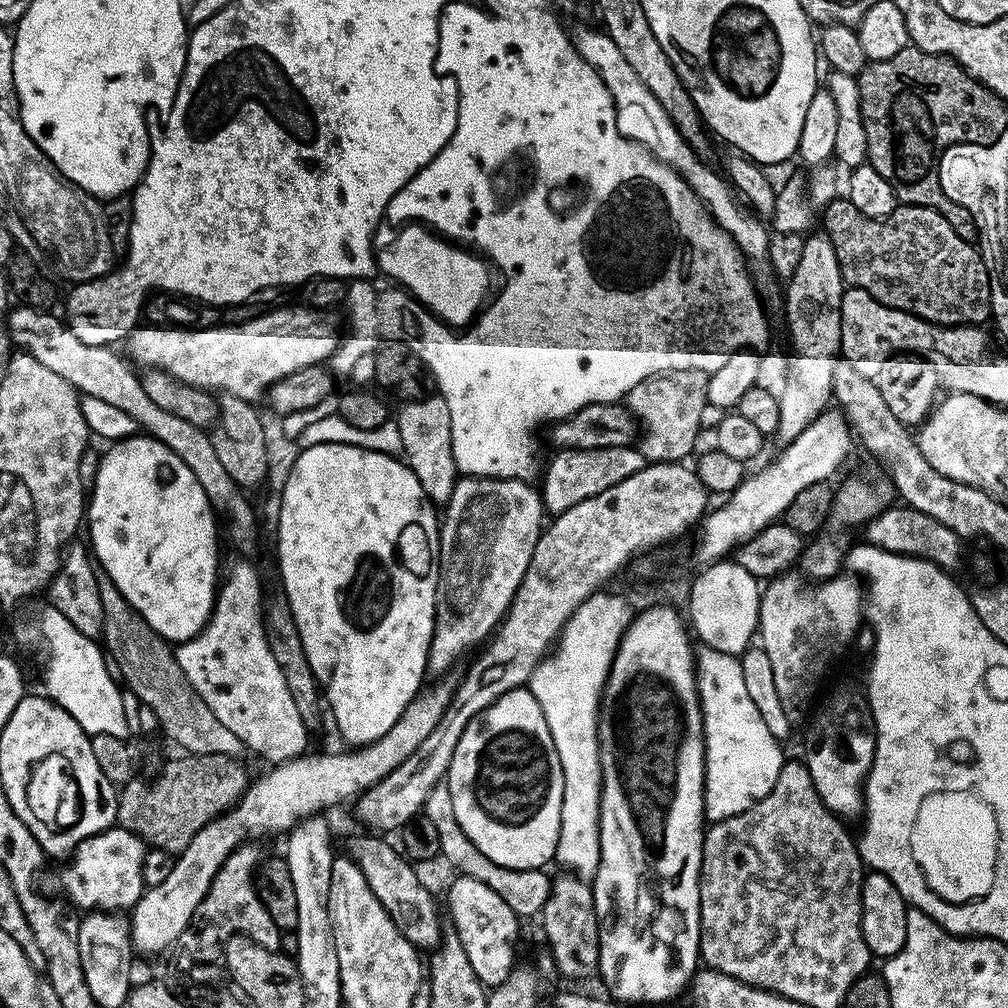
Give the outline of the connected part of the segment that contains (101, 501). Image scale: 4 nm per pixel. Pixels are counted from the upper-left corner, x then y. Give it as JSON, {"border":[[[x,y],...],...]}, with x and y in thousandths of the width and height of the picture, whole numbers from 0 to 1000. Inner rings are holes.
{"border":[[[136,431],[124,437],[114,438],[108,444],[111,445],[107,449],[104,447],[100,451],[99,460],[96,462],[95,477],[92,478],[89,495],[85,500],[85,528],[87,524],[87,532],[91,535],[91,540],[89,539],[90,551],[99,563],[100,562],[103,563],[100,563],[102,570],[110,573],[115,583],[114,586],[129,597],[129,601],[134,607],[141,609],[143,616],[162,635],[168,637],[190,635],[206,619],[206,615],[210,611],[210,601],[214,598],[214,589],[216,586],[216,571],[214,575],[215,513],[212,511],[212,505],[206,499],[200,482],[196,482],[196,474],[192,474],[192,470],[188,470],[188,462],[185,462],[185,458],[181,458],[181,454],[177,454],[177,450],[173,450],[161,438],[152,437],[146,431]]]}

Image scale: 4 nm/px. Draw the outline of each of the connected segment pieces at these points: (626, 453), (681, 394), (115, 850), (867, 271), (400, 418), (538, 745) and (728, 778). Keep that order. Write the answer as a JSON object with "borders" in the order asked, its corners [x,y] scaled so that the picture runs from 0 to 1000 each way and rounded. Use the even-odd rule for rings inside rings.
{"borders":[[[[627,442],[622,444],[602,444],[601,446],[573,446],[561,444],[551,449],[553,452],[544,460],[540,468],[538,495],[541,509],[556,512],[573,498],[587,494],[605,485],[627,471]]],[[[665,367],[649,371],[645,375],[637,375],[637,379],[623,389],[621,404],[637,426],[633,443],[640,457],[675,458],[680,455],[678,452],[686,450],[694,425],[690,421],[683,421],[681,414],[671,412],[681,408],[683,401],[690,401],[693,397],[696,397],[696,370],[692,367]]],[[[118,819],[86,829],[64,856],[68,857],[64,859],[63,866],[60,869],[61,875],[63,876],[63,888],[76,902],[83,901],[79,903],[118,906],[123,903],[119,901],[124,903],[134,901],[145,884],[141,871],[144,844],[145,838],[139,830]]],[[[828,196],[815,210],[816,229],[827,240],[831,264],[838,283],[859,288],[871,300],[894,306],[913,317],[930,323],[972,323],[984,309],[984,281],[980,279],[980,266],[967,241],[950,236],[946,224],[926,206],[910,202],[890,204],[879,216],[864,218],[840,198]]],[[[435,391],[418,397],[407,397],[396,402],[397,410],[391,413],[395,431],[399,431],[399,452],[405,464],[419,478],[430,501],[443,500],[454,475],[450,450],[446,442],[446,403]]],[[[527,682],[498,688],[458,724],[458,732],[450,740],[450,752],[446,752],[442,781],[454,819],[486,855],[510,863],[539,862],[544,859],[540,857],[549,856],[558,819],[560,769],[546,720],[542,720],[542,708],[538,708],[538,700],[534,700]]],[[[695,642],[690,647],[689,653],[690,684],[694,689],[694,703],[698,713],[698,804],[707,814],[719,813],[725,810],[734,810],[744,800],[748,800],[748,796],[752,796],[756,792],[760,792],[760,788],[764,788],[768,776],[772,776],[774,765],[778,763],[780,749],[778,750],[777,744],[774,743],[775,735],[768,728],[764,728],[760,716],[756,716],[756,708],[752,708],[752,700],[748,700],[748,695],[744,693],[744,688],[740,685],[740,677],[736,677],[736,661],[733,654],[728,651],[719,651],[718,648],[712,645],[700,642]]]]}

